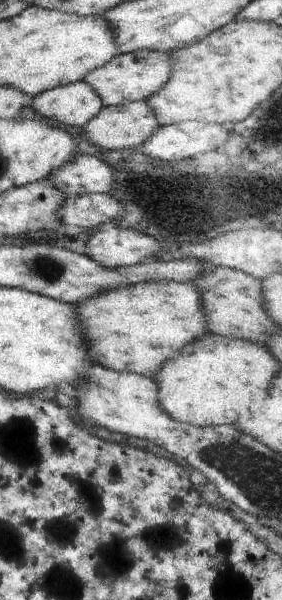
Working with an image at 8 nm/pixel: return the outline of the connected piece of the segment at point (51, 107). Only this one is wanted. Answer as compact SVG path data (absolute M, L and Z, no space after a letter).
M85 81L59 85L34 96L31 107L65 126L87 124L103 108L100 96Z

